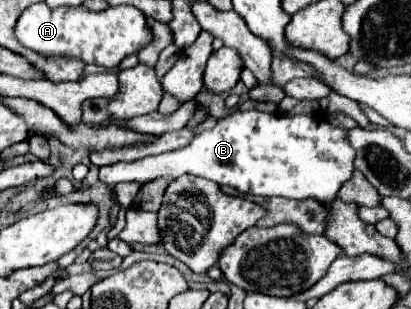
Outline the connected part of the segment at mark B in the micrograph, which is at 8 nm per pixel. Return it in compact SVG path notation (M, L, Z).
M234 110L224 118L218 118L216 126L210 130L198 132L190 144L186 144L180 150L148 156L136 162L118 162L112 166L100 168L100 182L108 186L116 186L120 182L140 182L148 184L158 178L176 180L184 174L200 176L206 180L212 180L216 184L226 184L236 188L242 194L256 194L256 196L282 196L292 200L318 200L322 204L328 204L336 200L338 190L352 178L354 174L354 158L356 150L348 142L348 130L332 126L322 116L284 116L284 114L266 114L260 110Z

